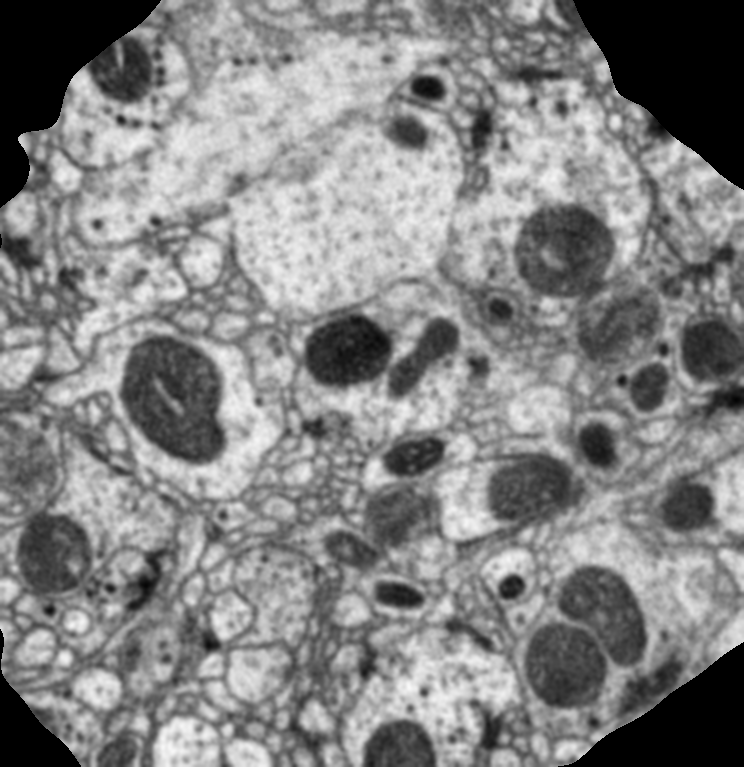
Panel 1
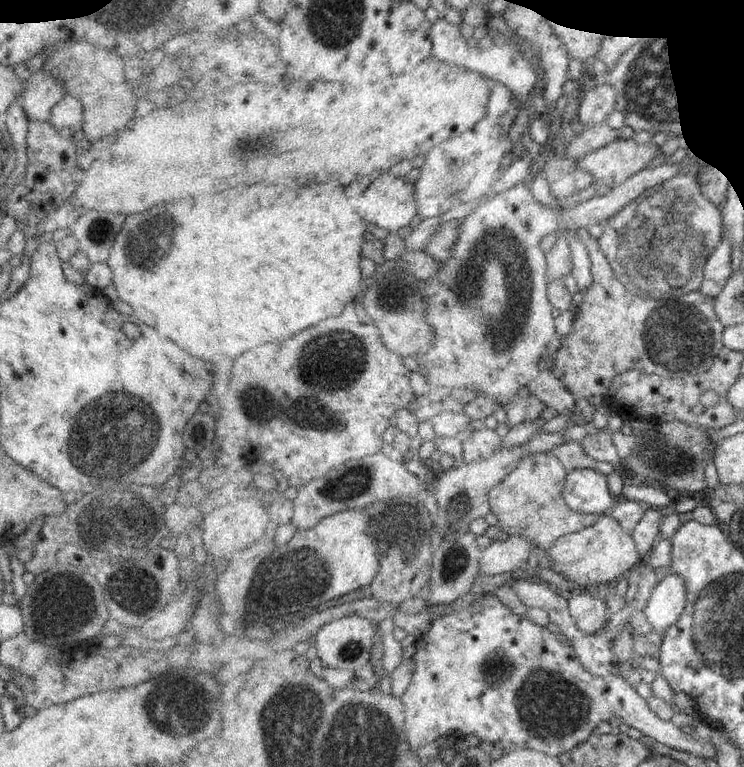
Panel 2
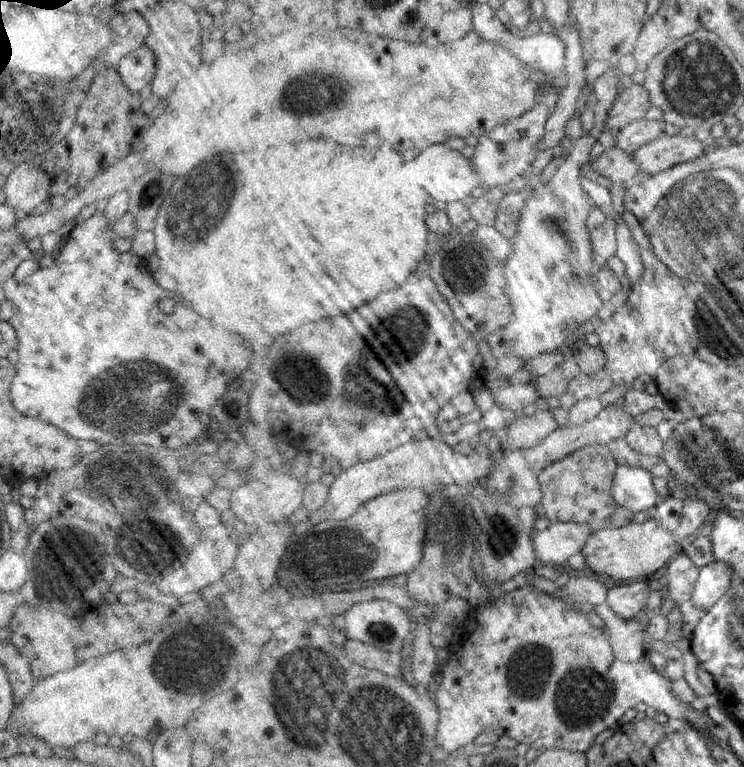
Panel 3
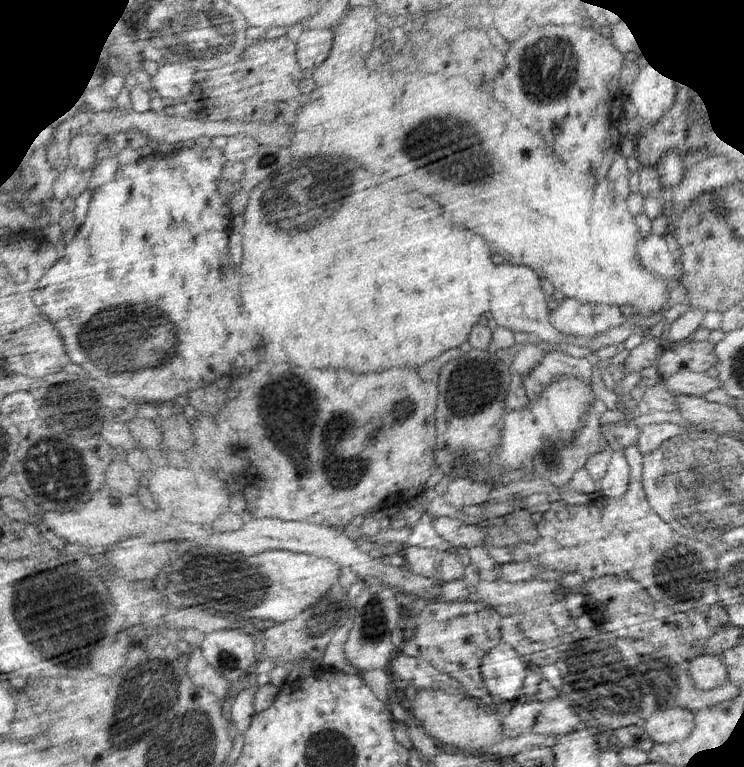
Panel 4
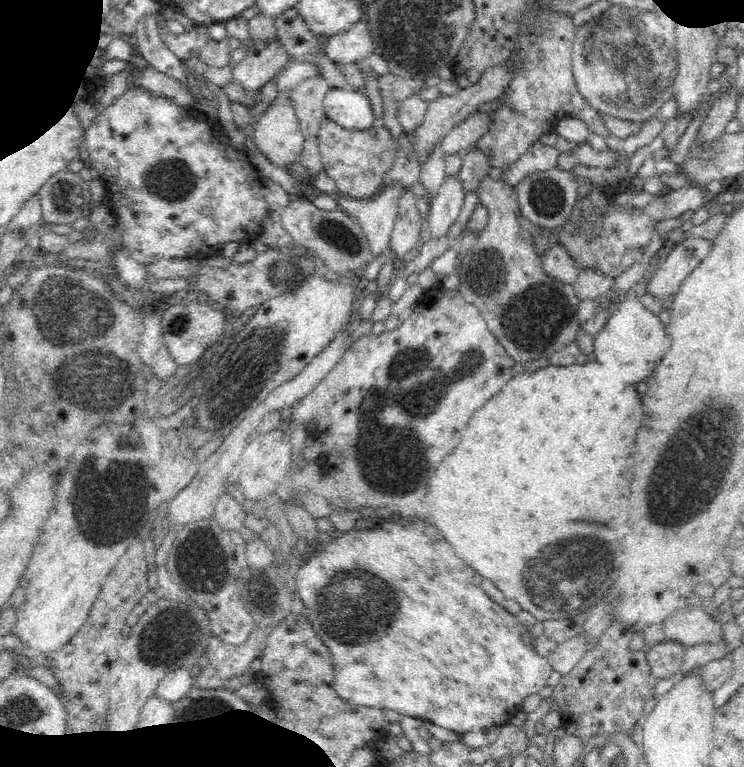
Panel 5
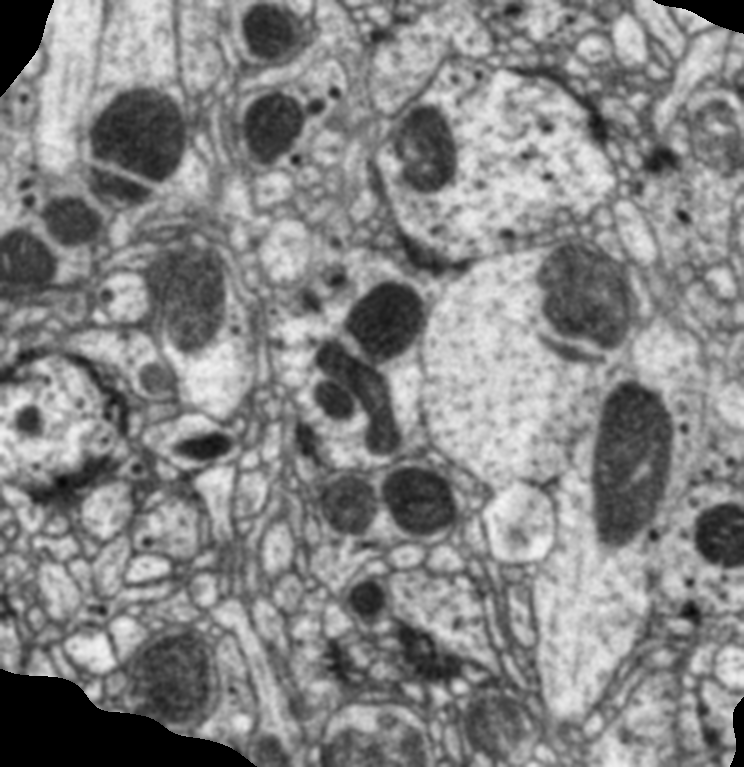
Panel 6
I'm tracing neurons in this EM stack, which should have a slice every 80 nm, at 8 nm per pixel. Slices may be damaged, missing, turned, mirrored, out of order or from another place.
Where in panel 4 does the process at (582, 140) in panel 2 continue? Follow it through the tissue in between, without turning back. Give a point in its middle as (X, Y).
(685, 383)

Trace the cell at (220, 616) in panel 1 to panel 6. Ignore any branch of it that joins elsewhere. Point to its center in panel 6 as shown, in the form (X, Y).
(143, 570)

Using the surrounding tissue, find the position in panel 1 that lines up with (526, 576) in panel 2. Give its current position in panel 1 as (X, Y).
(331, 647)

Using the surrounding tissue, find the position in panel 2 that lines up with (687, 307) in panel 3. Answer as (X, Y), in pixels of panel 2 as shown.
(640, 324)

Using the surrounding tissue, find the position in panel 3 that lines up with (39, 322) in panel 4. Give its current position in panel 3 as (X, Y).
(37, 424)

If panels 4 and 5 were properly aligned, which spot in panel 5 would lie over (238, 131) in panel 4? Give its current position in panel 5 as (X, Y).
(572, 673)

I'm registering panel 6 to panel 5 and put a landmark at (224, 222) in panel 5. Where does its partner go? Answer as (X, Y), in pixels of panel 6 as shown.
(90, 405)

